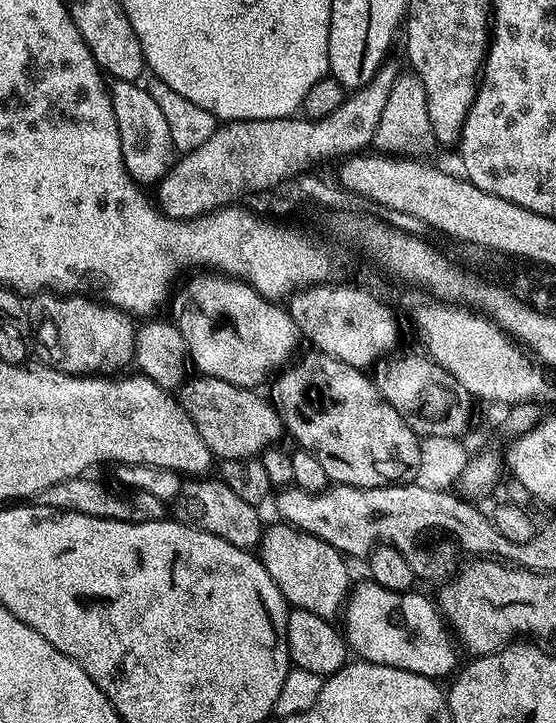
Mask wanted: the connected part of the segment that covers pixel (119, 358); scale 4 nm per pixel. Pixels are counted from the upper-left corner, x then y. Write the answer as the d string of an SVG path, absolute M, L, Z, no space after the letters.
M45 290L31 297L28 319L32 321L35 343L44 347L47 363L59 372L71 376L116 374L133 363L137 325L132 324L129 313L115 304L88 294L57 294Z

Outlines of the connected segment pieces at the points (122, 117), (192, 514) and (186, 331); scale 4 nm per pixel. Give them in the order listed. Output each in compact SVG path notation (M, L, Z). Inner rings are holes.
M112 80L109 85L111 106L118 124L119 142L122 143L124 168L131 179L142 186L155 185L174 163L176 151L168 123L147 87L137 81Z
M192 478L180 488L174 504L174 516L180 523L202 530L206 534L214 534L214 538L222 538L222 542L230 542L230 546L238 546L252 550L259 545L266 527L265 521L260 521L257 505L242 502L230 486L226 486L219 478Z
M216 270L201 272L204 272L201 276L186 281L181 286L180 293L177 296L175 293L170 300L170 319L184 335L191 367L196 368L199 375L222 378L222 382L230 382L239 388L259 389L267 372L275 373L289 363L288 355L295 350L296 340L298 341L296 323L292 321L287 307L267 300L262 294L258 294L258 290L250 287L246 280L221 274Z

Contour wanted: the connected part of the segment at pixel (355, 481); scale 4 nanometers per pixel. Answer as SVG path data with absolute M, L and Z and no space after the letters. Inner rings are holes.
M308 350L297 364L289 363L276 378L272 384L270 403L280 415L283 431L287 435L289 432L303 451L318 458L332 484L377 488L387 484L407 484L414 480L418 471L421 437L405 422L402 414L398 414L398 410L382 398L367 371L346 366L346 362L338 362L338 358L332 358L325 352Z

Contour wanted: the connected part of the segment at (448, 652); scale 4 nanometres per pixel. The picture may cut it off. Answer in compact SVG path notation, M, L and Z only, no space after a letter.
M371 582L360 584L357 588L355 585L346 605L346 624L343 624L342 631L349 649L370 664L394 666L398 670L410 670L433 678L451 677L458 668L457 641L437 601L427 600L418 592L391 592Z

